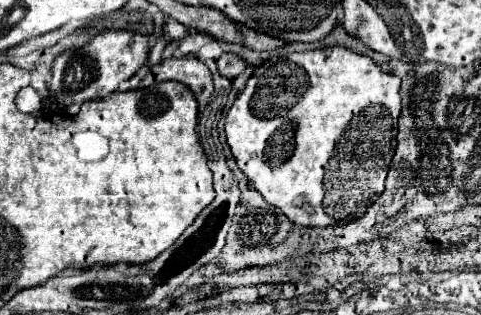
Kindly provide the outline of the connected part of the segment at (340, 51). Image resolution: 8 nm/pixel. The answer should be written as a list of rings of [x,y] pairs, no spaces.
[[[343,45],[297,51],[269,59],[255,69],[247,81],[247,87],[239,93],[229,109],[225,121],[227,143],[237,159],[237,165],[249,177],[249,181],[253,181],[263,199],[279,207],[291,222],[307,227],[334,225],[335,220],[327,215],[324,207],[347,207],[347,173],[353,171],[347,171],[343,163],[347,161],[347,165],[351,165],[349,161],[355,159],[343,159],[343,141],[347,147],[347,139],[353,139],[351,125],[359,125],[359,117],[355,115],[359,115],[359,111],[367,111],[367,107],[387,107],[387,111],[391,111],[391,119],[399,119],[399,85],[401,79],[393,73],[383,73],[375,59]]]

